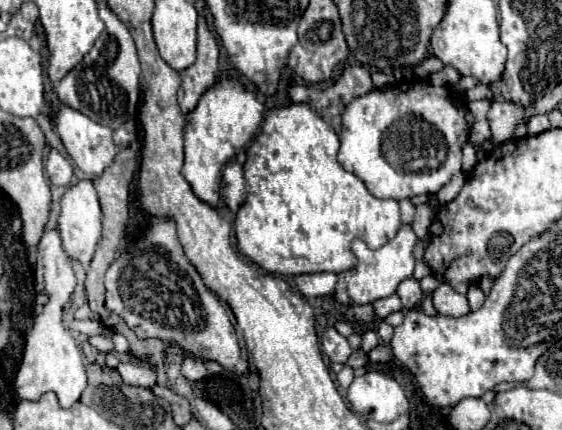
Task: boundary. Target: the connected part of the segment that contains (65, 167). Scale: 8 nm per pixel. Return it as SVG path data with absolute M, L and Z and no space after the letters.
M57 150L49 152L45 170L47 170L51 184L55 184L55 186L67 186L73 178L73 164L65 156L61 156Z

